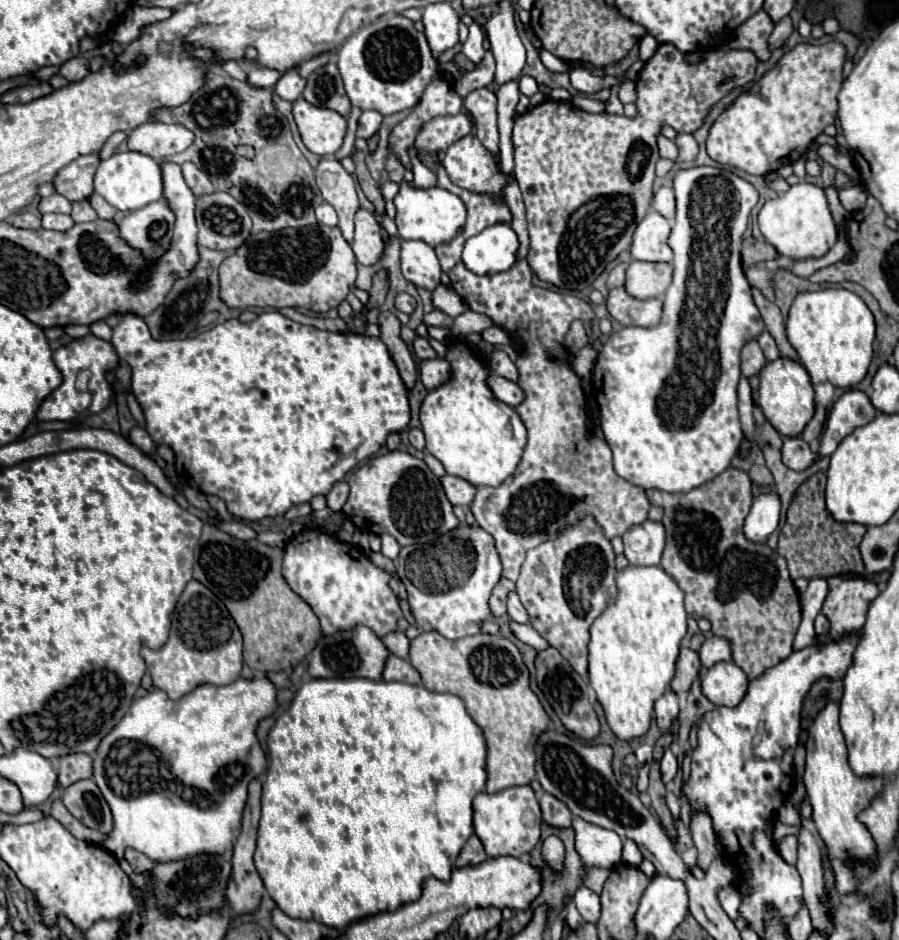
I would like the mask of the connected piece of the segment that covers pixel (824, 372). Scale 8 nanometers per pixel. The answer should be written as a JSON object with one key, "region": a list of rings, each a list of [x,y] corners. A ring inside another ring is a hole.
{"region":[[[821,289],[805,291],[793,299],[793,305],[787,315],[787,339],[797,351],[803,367],[809,371],[813,383],[831,383],[835,387],[853,387],[857,385],[869,369],[873,357],[873,339],[875,339],[875,319],[867,305],[847,289]]]}

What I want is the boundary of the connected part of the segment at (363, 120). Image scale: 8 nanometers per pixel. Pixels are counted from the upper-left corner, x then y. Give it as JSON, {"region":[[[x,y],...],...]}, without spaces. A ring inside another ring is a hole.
{"region":[[[363,111],[363,115],[359,117],[359,127],[357,127],[357,137],[369,139],[371,135],[375,135],[381,127],[383,115],[377,111]]]}

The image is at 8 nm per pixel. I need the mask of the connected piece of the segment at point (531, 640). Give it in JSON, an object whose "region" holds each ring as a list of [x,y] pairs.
{"region":[[[509,621],[509,629],[513,631],[513,635],[519,639],[519,641],[523,641],[523,643],[527,643],[527,645],[531,645],[533,649],[537,649],[537,651],[543,651],[549,643],[531,627],[531,625],[527,625],[527,623],[517,623],[517,621]]]}

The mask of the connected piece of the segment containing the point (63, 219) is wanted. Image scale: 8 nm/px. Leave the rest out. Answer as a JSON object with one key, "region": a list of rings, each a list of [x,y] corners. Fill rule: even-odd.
{"region":[[[43,215],[43,227],[53,231],[67,231],[73,227],[73,219],[69,215]]]}

